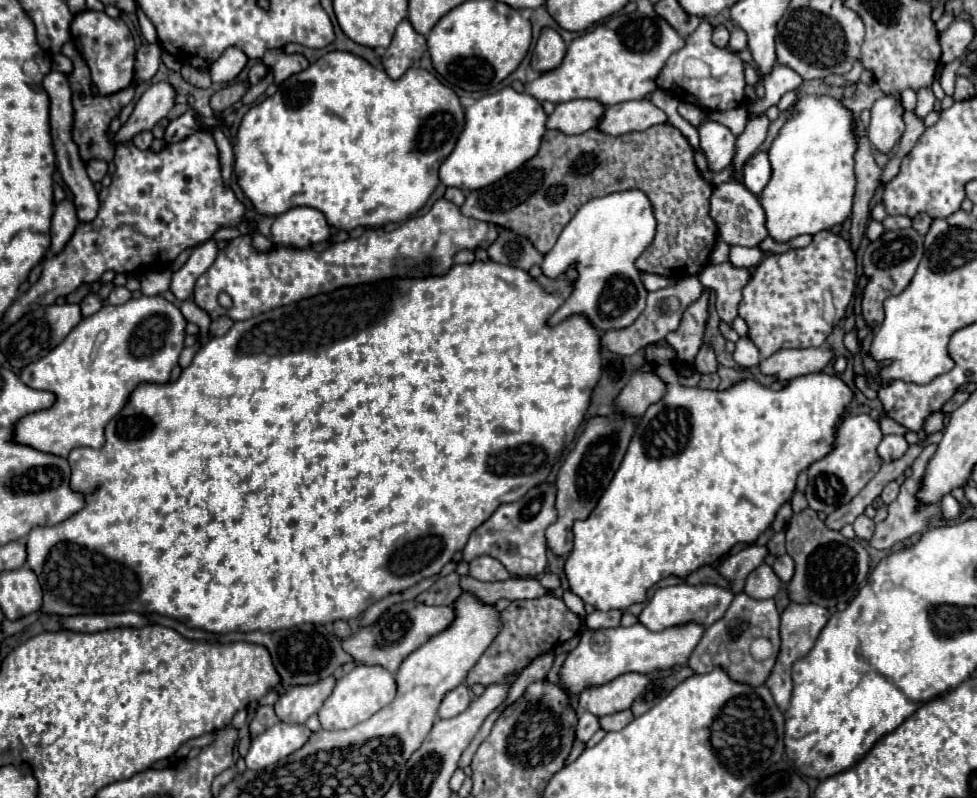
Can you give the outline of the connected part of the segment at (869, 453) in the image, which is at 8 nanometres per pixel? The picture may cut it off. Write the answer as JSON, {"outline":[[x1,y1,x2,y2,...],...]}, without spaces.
{"outline":[[870,415,844,417,836,427,832,451,824,459,808,467,808,485,806,485,808,505,814,511,818,511,820,509,818,503,838,507,856,497,858,491,876,475,876,471,882,465,882,459,876,453,880,441,882,441,882,431,878,427,878,421,874,421]]}

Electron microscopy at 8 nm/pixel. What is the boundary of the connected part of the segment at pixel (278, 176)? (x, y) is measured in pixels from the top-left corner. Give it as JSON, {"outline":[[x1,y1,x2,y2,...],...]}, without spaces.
{"outline":[[330,51,324,57,320,57,316,63,312,63,308,69,292,75,284,83,278,85,278,91,272,97,266,97,260,105,254,105,240,121,238,135,234,141,234,175,244,191,244,195,252,201,254,209,262,215,282,215,284,211,292,207,316,207,324,213,328,223,336,229,352,231,354,227,382,227,390,221,406,221,410,215,414,215,430,197,434,187,438,185,438,167,440,163,452,153,460,133,464,127,464,109,460,107,460,101,456,93,442,85,430,71,422,67,410,67,400,79,392,81,384,69,372,67,362,57,356,57,346,51]]}

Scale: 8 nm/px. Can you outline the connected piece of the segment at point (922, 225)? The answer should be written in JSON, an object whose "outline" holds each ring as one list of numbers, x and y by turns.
{"outline":[[920,213,920,215,916,215,916,217,912,219,912,227,914,227,920,235,926,235,930,223,932,223,932,217,930,217,930,215,924,215,924,213]]}

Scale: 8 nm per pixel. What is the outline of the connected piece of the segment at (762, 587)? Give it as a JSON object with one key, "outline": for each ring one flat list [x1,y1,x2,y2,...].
{"outline":[[760,565,756,571,752,571,746,579,744,593,750,595,752,599,770,599,778,593,780,589,780,579,774,575,770,565]]}

